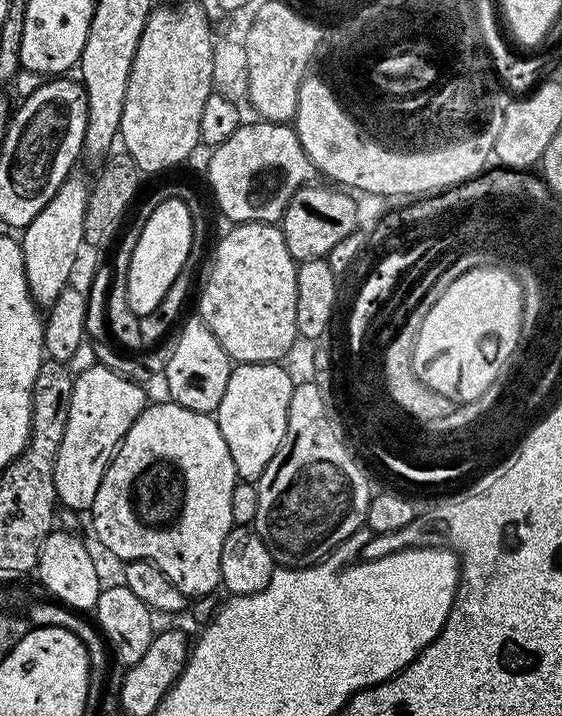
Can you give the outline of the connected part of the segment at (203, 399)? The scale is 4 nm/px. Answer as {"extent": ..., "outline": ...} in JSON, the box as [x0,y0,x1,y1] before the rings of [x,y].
{"extent":[162,320,234,414],"outline":[[[186,320],[183,321],[185,324],[180,336],[175,337],[174,355],[170,357],[162,379],[168,383],[171,403],[181,404],[186,410],[212,414],[222,402],[222,394],[226,394],[226,382],[230,382],[234,361],[226,354],[218,338],[214,338],[214,334],[204,325],[203,320]]]}

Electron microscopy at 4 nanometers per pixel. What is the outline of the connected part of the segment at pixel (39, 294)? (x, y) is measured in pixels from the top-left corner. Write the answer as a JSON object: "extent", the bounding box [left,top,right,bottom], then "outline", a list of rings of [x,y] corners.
{"extent":[23,174,90,306],"outline":[[[79,174],[69,176],[58,190],[58,194],[54,194],[54,198],[50,198],[50,202],[42,210],[42,214],[38,214],[38,218],[34,218],[34,222],[30,222],[28,227],[23,229],[24,273],[32,299],[36,301],[37,305],[50,306],[58,298],[58,294],[62,294],[62,290],[69,287],[71,280],[68,279],[71,278],[72,271],[76,268],[76,259],[80,256],[80,248],[85,247],[84,215],[86,214],[89,191],[90,184],[87,179],[84,181]]]}

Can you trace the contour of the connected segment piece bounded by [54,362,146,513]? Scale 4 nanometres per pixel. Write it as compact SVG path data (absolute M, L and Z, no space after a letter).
M97 362L75 377L74 390L70 394L70 414L54 462L54 490L63 507L65 504L72 512L84 513L91 509L108 463L145 407L143 390L134 381L119 376L114 369L103 368L103 363Z

